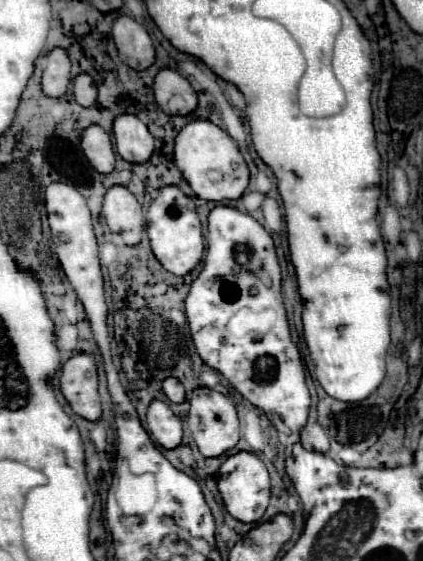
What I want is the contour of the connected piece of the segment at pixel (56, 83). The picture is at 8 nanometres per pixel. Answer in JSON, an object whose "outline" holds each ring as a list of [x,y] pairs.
{"outline":[[[53,48],[47,54],[47,66],[43,70],[43,94],[49,98],[59,98],[65,94],[71,80],[71,62],[65,50]]]}

